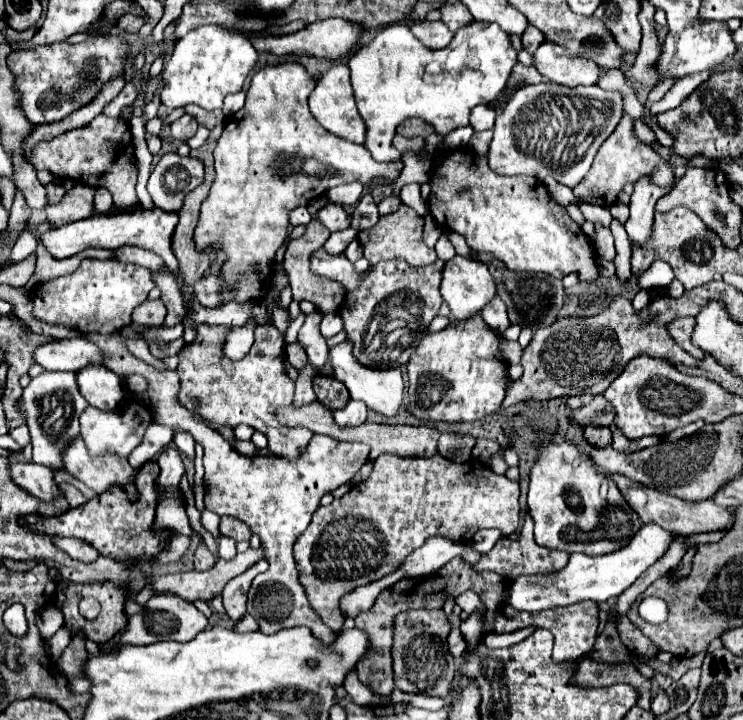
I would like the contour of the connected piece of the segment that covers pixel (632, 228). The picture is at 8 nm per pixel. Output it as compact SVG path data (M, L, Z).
M642 178L636 182L634 194L630 198L630 218L624 224L632 244L640 246L650 240L652 224L654 224L654 206L658 198L662 198L670 188L672 186L658 188L648 178Z

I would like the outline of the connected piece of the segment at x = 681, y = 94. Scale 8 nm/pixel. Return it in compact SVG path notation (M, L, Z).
M702 72L702 74L692 74L692 76L686 76L686 78L678 80L678 82L666 92L666 96L650 108L652 116L656 116L656 114L660 114L660 112L666 112L666 110L670 110L670 108L676 108L694 88L698 88L704 80L708 80L708 76L710 76L708 72Z

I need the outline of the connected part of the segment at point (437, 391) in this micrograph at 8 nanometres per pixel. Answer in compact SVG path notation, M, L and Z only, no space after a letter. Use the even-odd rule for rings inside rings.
M482 316L468 318L464 322L452 322L448 330L428 334L420 348L412 354L408 362L408 412L416 420L432 420L432 422L462 422L462 420L480 420L484 416L490 416L496 412L504 400L504 376L506 376L506 360L502 358L502 352L498 350L496 334L484 324Z

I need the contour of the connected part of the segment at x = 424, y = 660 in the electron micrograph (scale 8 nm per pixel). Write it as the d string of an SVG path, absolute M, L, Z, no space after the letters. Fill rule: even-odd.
M442 608L436 610L408 610L400 612L394 620L394 642L392 642L392 662L394 662L394 682L396 688L404 692L418 692L446 698L450 682L456 676L456 662L448 652L446 636L450 632L448 618Z

